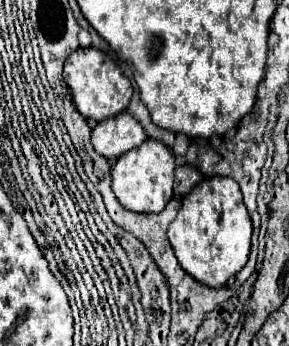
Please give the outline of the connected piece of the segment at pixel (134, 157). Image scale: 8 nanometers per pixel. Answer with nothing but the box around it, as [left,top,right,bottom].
[111,139,175,213]

